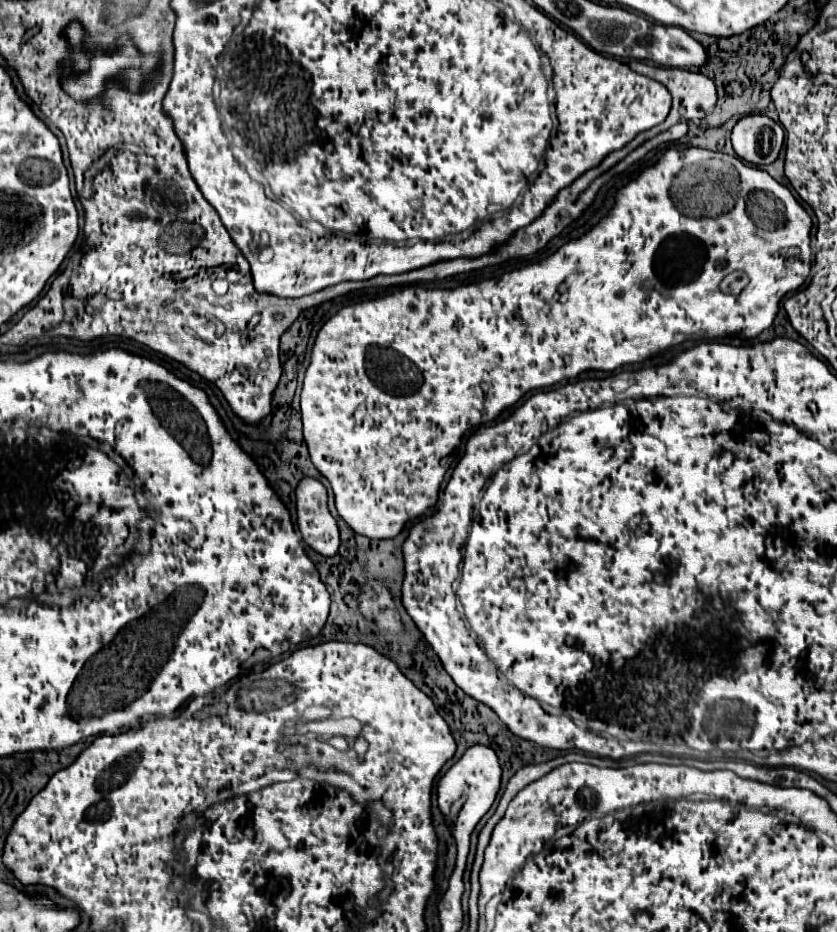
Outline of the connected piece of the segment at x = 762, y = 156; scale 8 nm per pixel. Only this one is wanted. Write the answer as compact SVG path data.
M744 115L732 129L732 145L736 155L754 165L772 163L778 157L782 143L784 129L768 115Z

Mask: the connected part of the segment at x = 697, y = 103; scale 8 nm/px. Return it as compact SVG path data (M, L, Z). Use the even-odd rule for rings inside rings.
M636 59L628 61L628 65L634 71L662 83L672 95L672 111L668 113L666 121L662 123L664 131L668 127L672 127L678 119L704 119L714 109L714 105L718 101L716 83L710 77L706 77L704 73L690 71L690 69L676 69L676 67L654 67L654 65L648 65L644 61L636 61Z

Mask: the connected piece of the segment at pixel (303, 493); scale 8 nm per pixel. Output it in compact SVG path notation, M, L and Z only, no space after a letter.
M302 477L296 487L298 529L302 539L322 555L336 555L340 545L338 525L328 509L328 491L314 477Z

